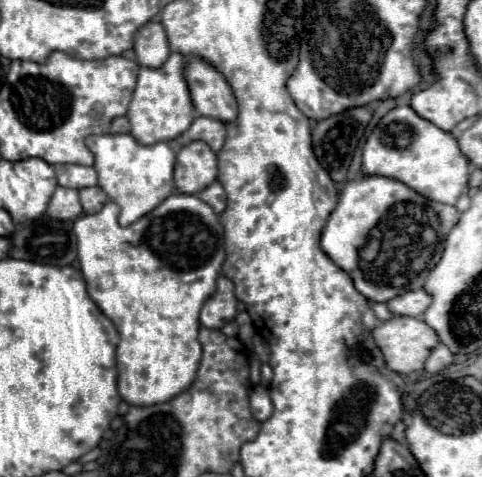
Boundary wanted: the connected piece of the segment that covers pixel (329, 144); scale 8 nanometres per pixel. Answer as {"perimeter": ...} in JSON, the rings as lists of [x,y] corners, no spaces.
{"perimeter":[[[364,105],[364,107],[352,107],[352,109],[346,109],[344,113],[332,115],[328,119],[320,119],[316,123],[316,127],[312,129],[312,145],[314,145],[316,159],[330,173],[330,177],[334,181],[344,181],[346,179],[350,161],[352,161],[352,157],[356,153],[356,147],[358,147],[364,131],[366,131],[366,125],[372,119],[372,113],[374,111],[368,105]]]}

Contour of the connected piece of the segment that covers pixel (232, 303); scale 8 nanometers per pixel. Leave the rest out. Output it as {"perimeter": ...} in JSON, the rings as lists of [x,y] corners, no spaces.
{"perimeter":[[[218,277],[218,287],[216,293],[204,303],[200,311],[200,323],[210,329],[222,329],[228,321],[234,321],[238,311],[238,299],[234,295],[234,285],[226,277]]]}

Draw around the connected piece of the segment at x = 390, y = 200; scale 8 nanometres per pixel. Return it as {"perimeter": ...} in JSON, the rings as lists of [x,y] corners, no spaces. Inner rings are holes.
{"perimeter":[[[360,175],[346,181],[336,209],[330,213],[320,245],[350,273],[356,289],[370,301],[390,301],[402,291],[424,285],[444,251],[450,229],[458,223],[458,209],[436,203],[402,181],[382,175]]]}

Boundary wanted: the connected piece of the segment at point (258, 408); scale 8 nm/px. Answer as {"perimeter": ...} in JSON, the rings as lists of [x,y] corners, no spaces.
{"perimeter":[[[264,385],[252,387],[252,391],[250,391],[250,409],[252,409],[252,415],[258,421],[266,421],[270,417],[272,401],[270,401],[268,387],[264,387]]]}

